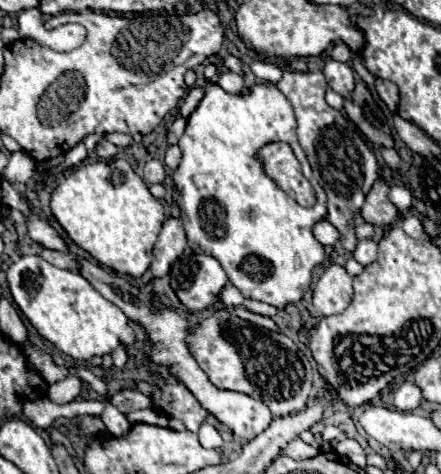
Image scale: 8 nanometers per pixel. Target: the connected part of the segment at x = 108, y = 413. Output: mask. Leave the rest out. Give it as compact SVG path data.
M107 404L107 408L103 410L103 422L107 424L107 430L115 436L115 438L125 438L127 432L131 430L131 424L127 422L127 418L111 404Z

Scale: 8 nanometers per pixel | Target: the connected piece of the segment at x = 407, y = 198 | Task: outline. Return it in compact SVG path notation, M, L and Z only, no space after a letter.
M393 186L389 190L389 196L391 196L391 202L399 208L399 210L407 210L411 208L411 192L407 188L401 188L401 186Z

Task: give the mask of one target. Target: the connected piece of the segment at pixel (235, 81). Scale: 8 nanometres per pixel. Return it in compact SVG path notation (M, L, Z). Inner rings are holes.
M223 72L223 74L219 76L217 84L219 84L225 92L229 92L229 94L241 94L241 92L245 90L243 78L241 78L239 74L235 74L235 72Z

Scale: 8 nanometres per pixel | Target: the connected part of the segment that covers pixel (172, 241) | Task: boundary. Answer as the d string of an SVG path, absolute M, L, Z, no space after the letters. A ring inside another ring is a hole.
M173 216L167 218L161 228L159 240L153 248L153 262L151 262L153 274L155 276L167 274L171 262L175 262L183 254L185 246L187 246L187 236L183 230L183 222Z

